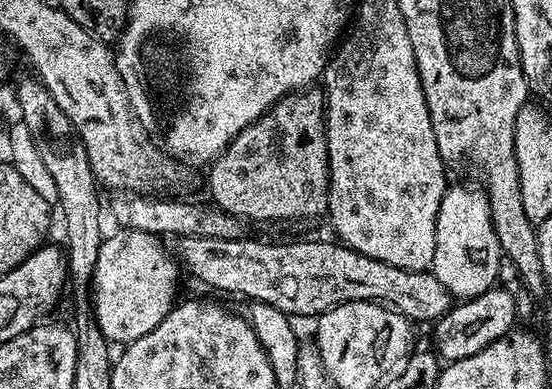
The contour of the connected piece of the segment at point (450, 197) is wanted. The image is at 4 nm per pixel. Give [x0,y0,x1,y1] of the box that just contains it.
[430,184,500,299]

